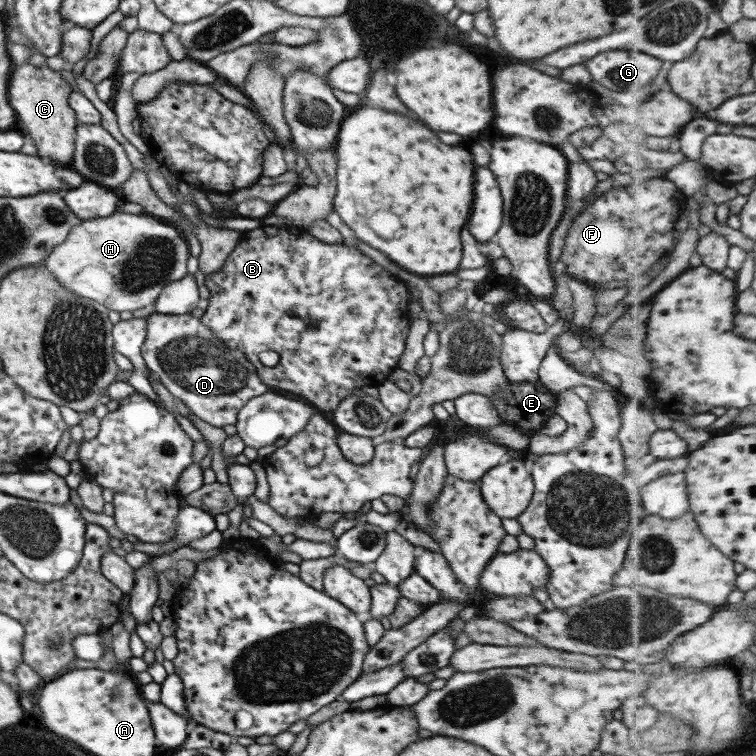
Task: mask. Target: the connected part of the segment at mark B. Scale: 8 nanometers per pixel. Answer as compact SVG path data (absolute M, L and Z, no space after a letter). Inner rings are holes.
M266 224L242 233L242 237L236 248L229 254L225 260L224 266L218 272L213 272L205 280L206 288L210 292L209 301L205 305L205 314L201 317L202 324L206 325L209 330L225 345L232 350L242 351L244 355L256 367L260 380L268 388L278 388L280 392L290 392L302 396L310 405L320 413L330 415L346 396L349 396L354 389L361 389L363 386L377 386L388 380L392 371L399 363L401 354L404 352L407 336L410 330L409 303L410 293L408 288L398 282L390 272L386 272L382 266L372 262L372 258L360 254L356 247L349 247L342 243L326 244L312 236L306 229L292 226L268 226ZM274 350L279 353L279 363L273 367L265 366L258 359L260 352Z

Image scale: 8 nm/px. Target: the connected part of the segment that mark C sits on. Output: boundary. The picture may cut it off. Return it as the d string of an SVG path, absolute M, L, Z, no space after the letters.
M26 62L12 68L12 80L8 88L8 98L20 122L26 124L26 134L33 139L38 154L54 166L66 166L72 163L75 153L77 116L69 105L73 89L64 81L63 76L48 66L36 67Z

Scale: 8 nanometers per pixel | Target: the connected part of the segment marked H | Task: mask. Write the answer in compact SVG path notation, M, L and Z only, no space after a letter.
M120 209L110 216L76 224L68 238L42 262L68 290L127 316L155 304L163 288L187 274L189 244L182 231L153 215L128 214Z

